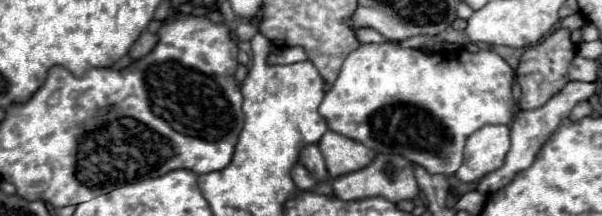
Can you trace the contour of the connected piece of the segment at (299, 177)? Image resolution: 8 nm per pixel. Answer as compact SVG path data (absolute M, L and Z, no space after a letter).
M297 164L297 166L293 168L293 180L295 180L295 184L297 184L299 190L311 192L311 190L315 188L315 180L311 178L309 170L307 170L303 164Z

